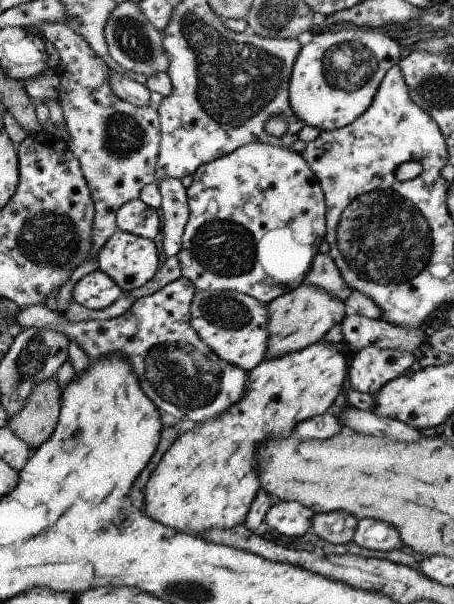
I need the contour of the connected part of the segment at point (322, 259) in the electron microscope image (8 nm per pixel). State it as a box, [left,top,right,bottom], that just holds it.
[302,252,353,303]

